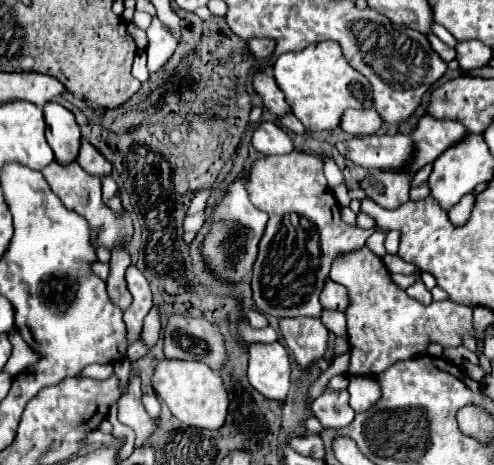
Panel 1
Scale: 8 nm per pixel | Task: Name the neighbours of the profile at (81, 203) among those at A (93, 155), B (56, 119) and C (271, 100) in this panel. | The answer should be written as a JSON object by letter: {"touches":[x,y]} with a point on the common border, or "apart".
{"A":{"touches":[86,170]},"B":{"touches":[64,164]},"C":"apart"}

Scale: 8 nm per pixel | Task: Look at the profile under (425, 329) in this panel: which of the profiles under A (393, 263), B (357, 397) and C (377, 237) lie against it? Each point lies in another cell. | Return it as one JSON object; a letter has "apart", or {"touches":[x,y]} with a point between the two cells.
{"A":{"touches":[385,266]},"B":{"touches":[361,375]},"C":{"touches":[372,252]}}

